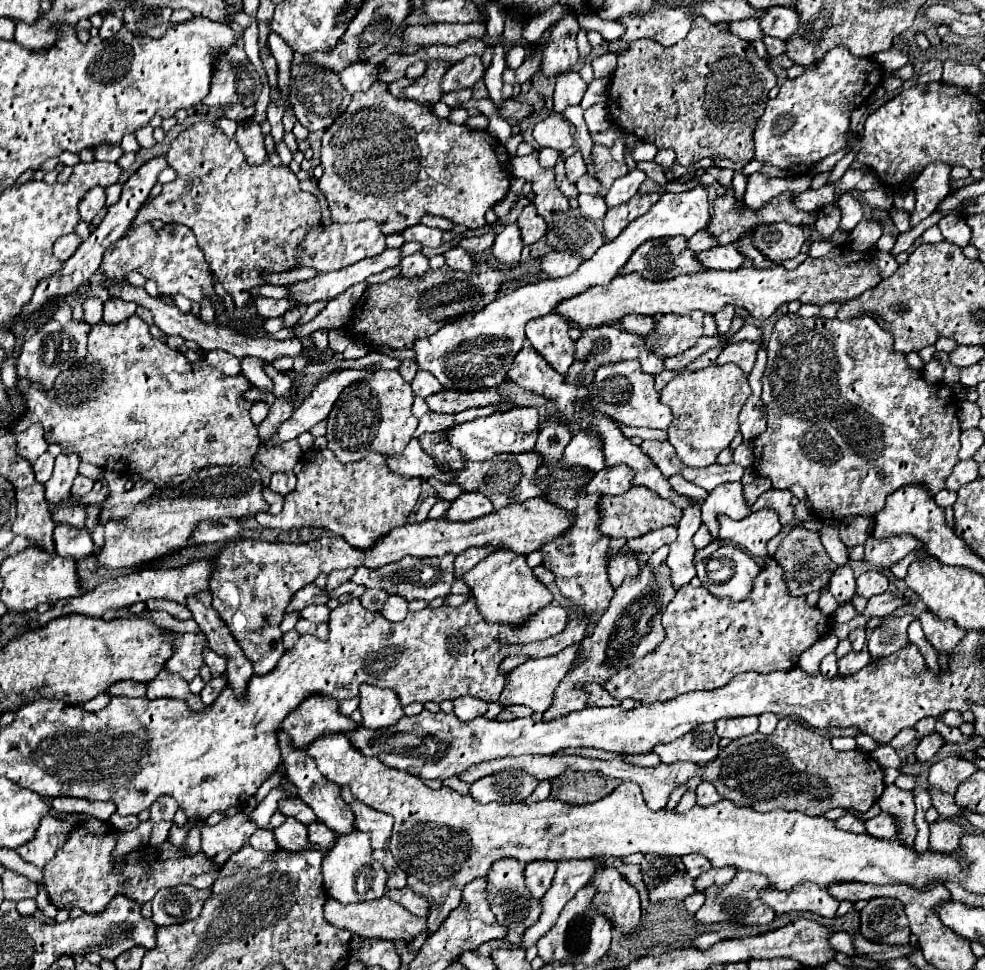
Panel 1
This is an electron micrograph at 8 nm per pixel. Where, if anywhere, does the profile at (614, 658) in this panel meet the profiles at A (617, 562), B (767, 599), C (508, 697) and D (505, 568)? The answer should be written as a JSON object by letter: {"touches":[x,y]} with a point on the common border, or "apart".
{"A":{"touches":[630,578]},"B":{"touches":[652,649]},"C":{"touches":[554,690]},"D":"apart"}

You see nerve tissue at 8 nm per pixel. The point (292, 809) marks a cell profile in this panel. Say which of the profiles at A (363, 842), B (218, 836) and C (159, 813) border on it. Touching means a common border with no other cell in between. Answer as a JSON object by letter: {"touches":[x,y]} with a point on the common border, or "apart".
{"A":"apart","B":"apart","C":"apart"}

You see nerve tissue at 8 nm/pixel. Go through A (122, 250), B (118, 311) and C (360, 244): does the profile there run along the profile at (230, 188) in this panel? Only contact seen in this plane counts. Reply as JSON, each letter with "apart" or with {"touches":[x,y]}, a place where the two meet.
{"A":{"touches":[196,242]},"B":"apart","C":{"touches":[303,242]}}

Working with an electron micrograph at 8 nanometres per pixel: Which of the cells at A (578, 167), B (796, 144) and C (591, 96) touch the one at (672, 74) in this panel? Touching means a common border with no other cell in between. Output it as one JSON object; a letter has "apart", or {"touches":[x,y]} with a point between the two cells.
{"A":"apart","B":{"touches":[755,126]},"C":{"touches":[608,88]}}

